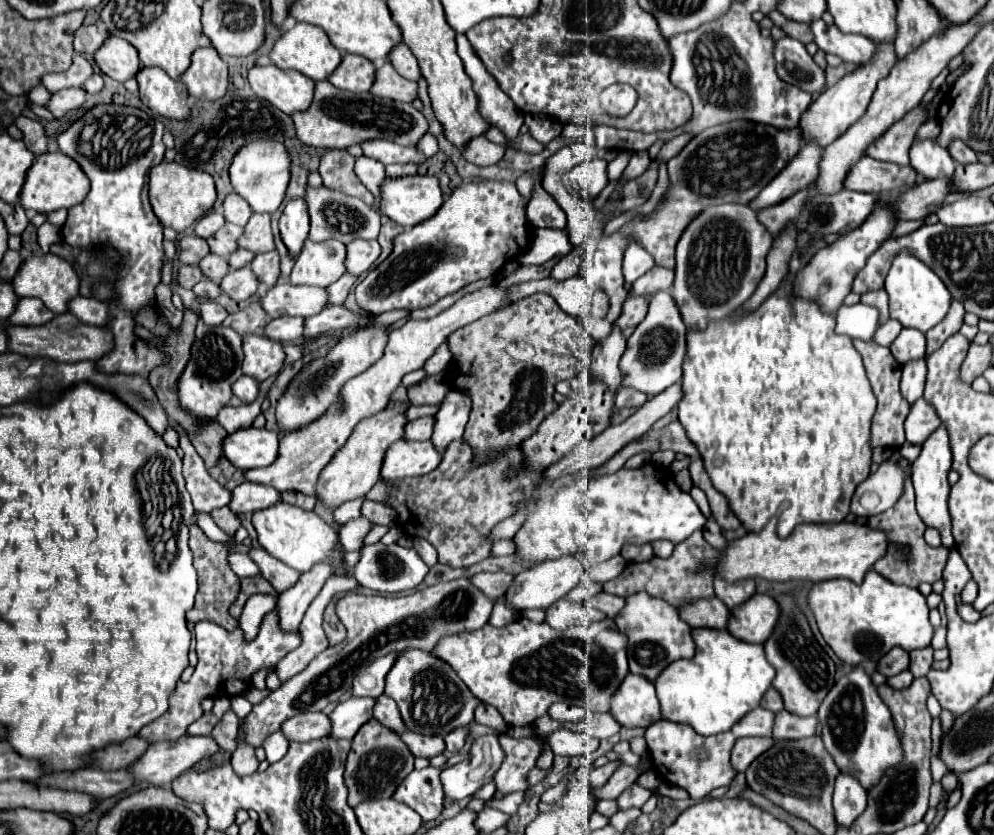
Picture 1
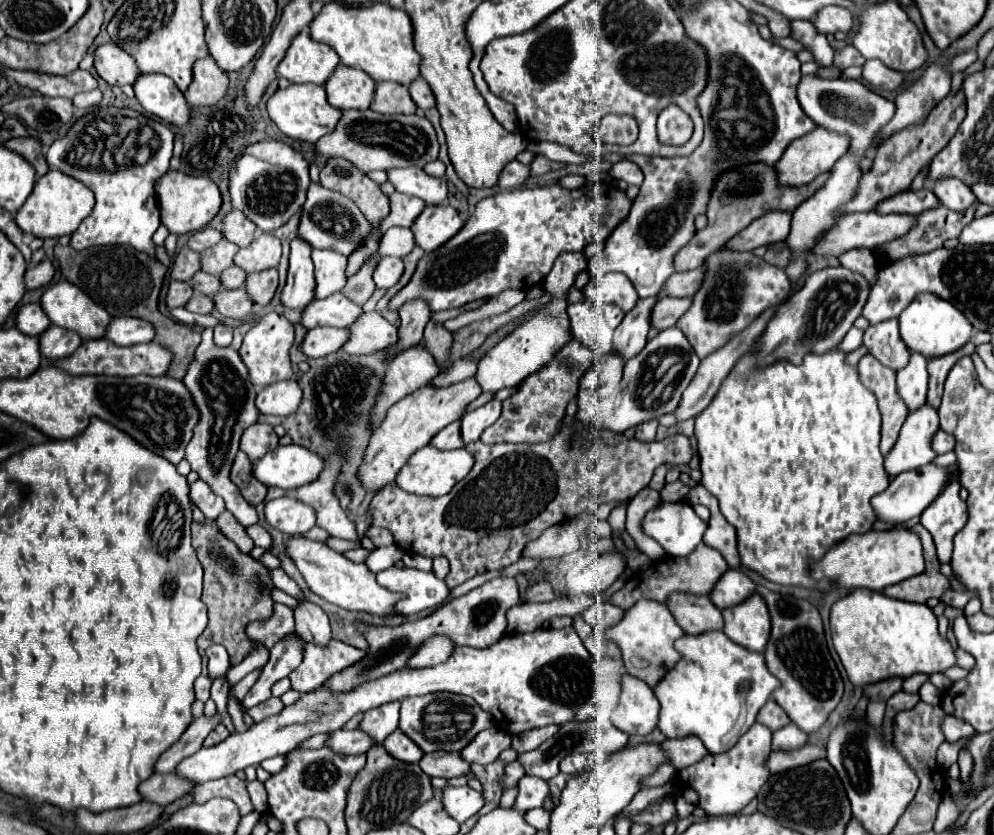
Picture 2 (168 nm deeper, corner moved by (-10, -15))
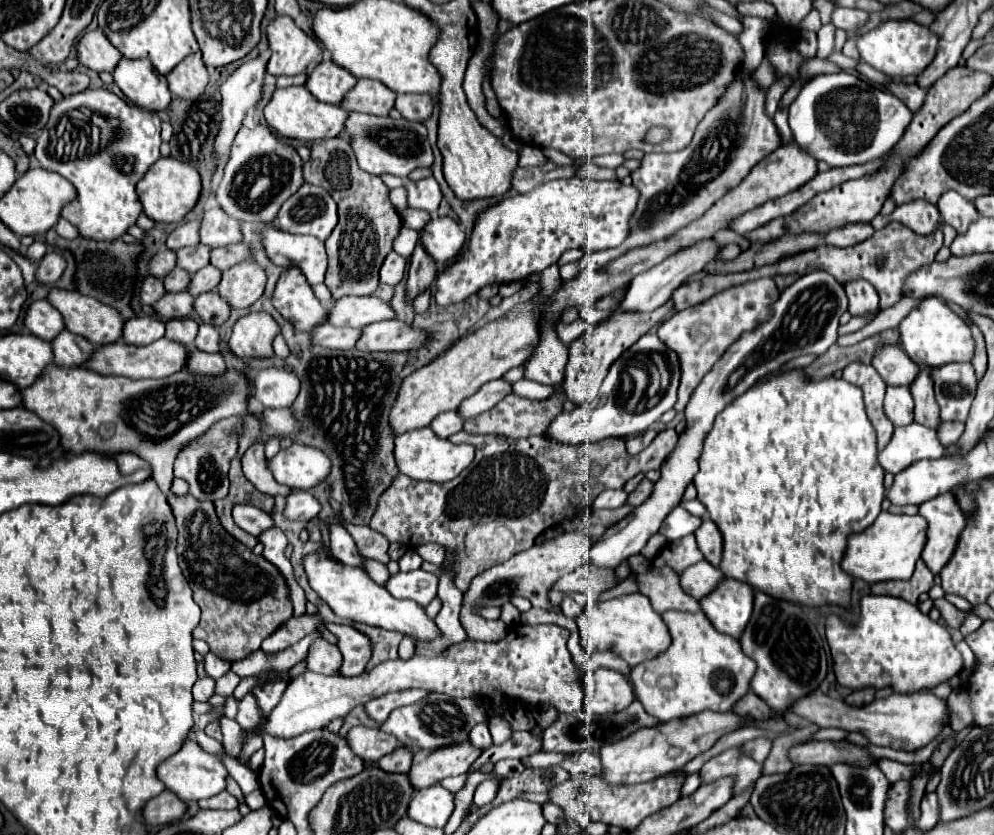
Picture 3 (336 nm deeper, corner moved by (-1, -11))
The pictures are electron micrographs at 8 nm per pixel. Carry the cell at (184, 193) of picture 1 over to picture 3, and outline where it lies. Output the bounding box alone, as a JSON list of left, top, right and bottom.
[137,157,201,223]

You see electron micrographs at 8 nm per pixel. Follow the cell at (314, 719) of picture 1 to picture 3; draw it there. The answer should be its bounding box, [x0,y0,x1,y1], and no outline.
[347,727,405,761]

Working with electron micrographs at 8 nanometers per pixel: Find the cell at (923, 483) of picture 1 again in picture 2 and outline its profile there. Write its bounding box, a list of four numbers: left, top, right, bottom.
[920,473,966,563]

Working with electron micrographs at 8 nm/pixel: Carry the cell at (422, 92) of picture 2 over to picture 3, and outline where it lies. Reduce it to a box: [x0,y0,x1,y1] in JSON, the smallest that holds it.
[395,95,433,123]

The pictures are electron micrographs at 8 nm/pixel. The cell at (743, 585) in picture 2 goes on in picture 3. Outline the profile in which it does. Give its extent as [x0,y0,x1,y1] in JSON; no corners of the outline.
[679,563,723,599]

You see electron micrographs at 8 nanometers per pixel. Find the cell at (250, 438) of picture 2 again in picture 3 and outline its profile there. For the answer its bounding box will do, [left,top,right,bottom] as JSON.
[241,445,291,497]

